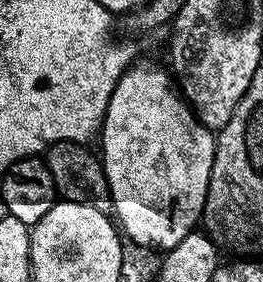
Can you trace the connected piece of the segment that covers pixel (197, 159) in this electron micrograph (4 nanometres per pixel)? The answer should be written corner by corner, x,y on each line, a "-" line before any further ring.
129,67
112,91
104,123
98,133
99,151
108,179
112,212
123,235
144,248
167,250
178,246
178,242
197,227
204,215
210,170
216,153
216,136
213,129
207,128
196,117
175,79
167,71
136,67

